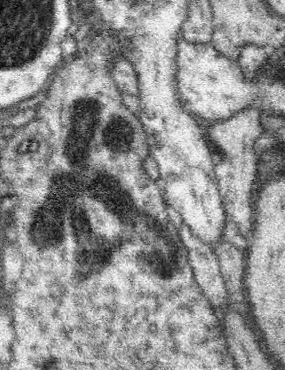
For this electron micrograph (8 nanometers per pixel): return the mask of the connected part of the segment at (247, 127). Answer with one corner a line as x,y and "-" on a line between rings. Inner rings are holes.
250,104
246,110
234,114
232,118
205,122
203,125
208,141
212,146
218,146
224,152
220,164
214,166
214,174
219,184
225,212
231,216
232,222
235,223
244,238
253,233
254,214
250,198
254,195
251,190
256,188
254,179
256,178
258,163
253,144
263,132
261,118
261,110

